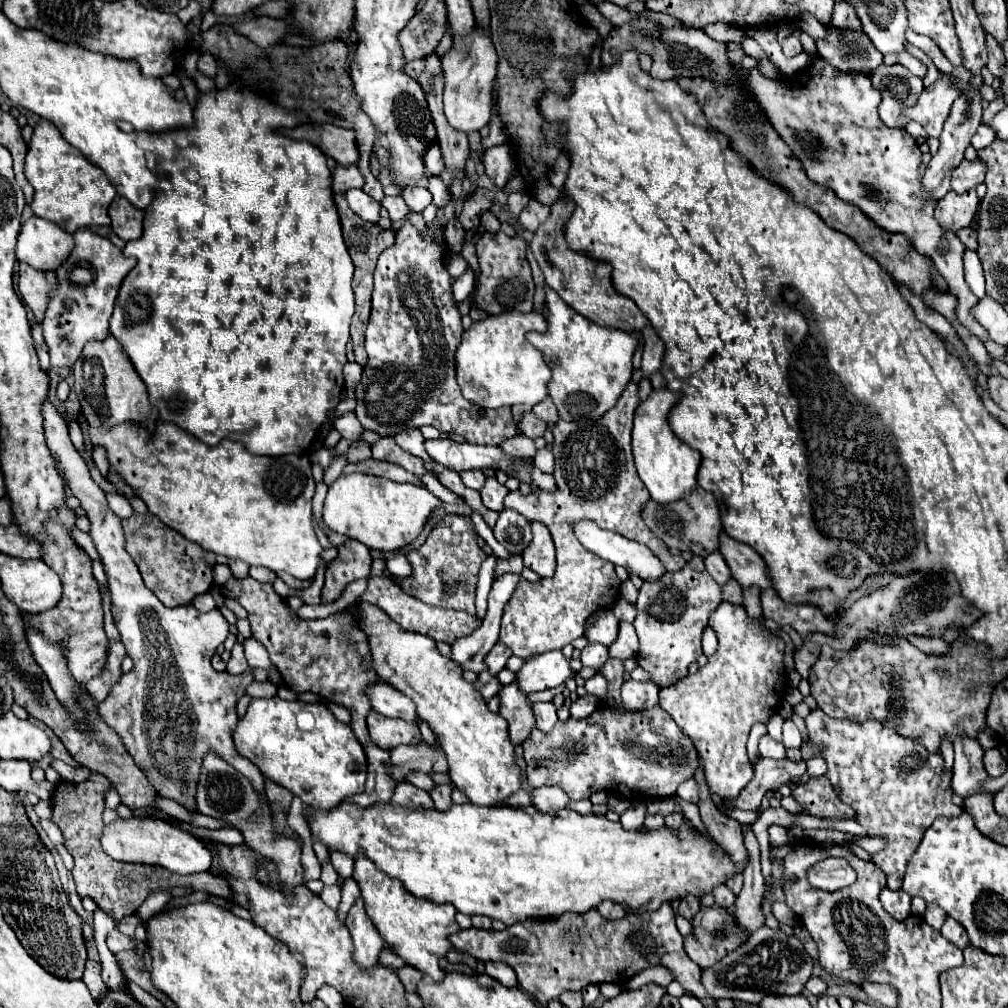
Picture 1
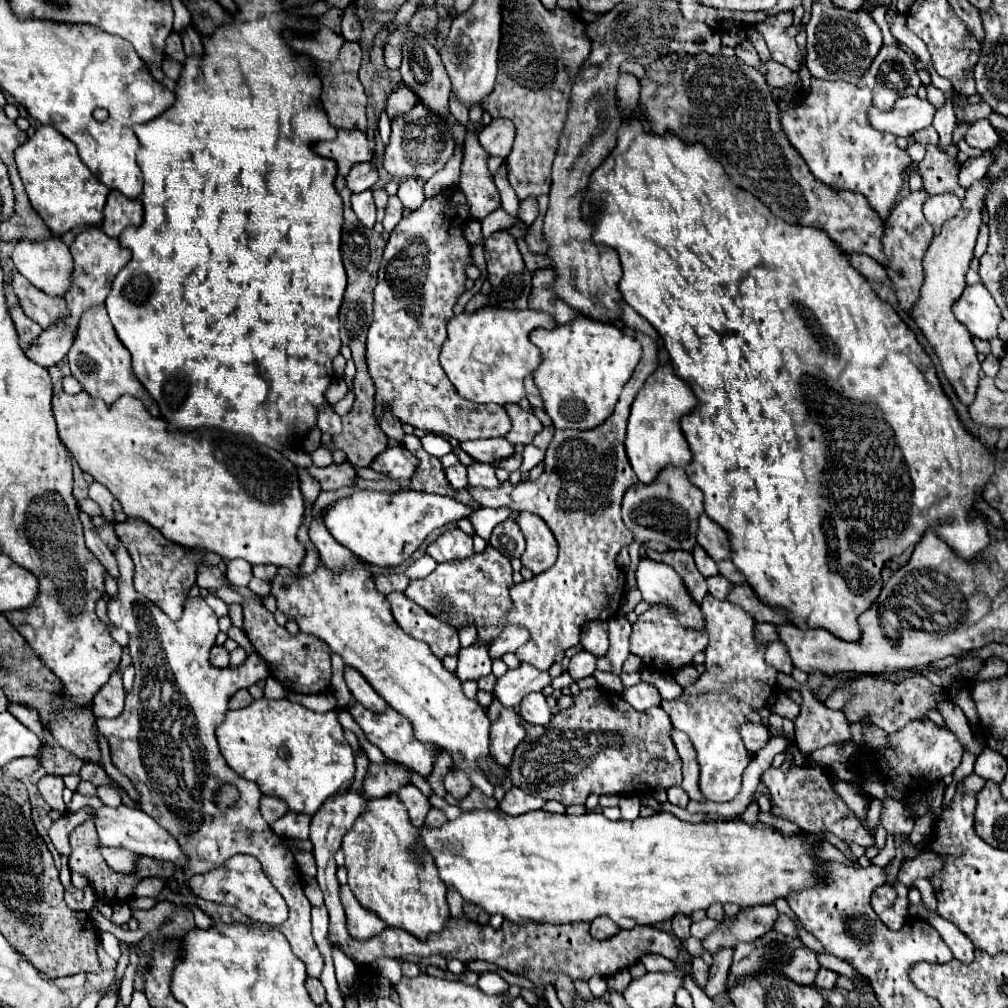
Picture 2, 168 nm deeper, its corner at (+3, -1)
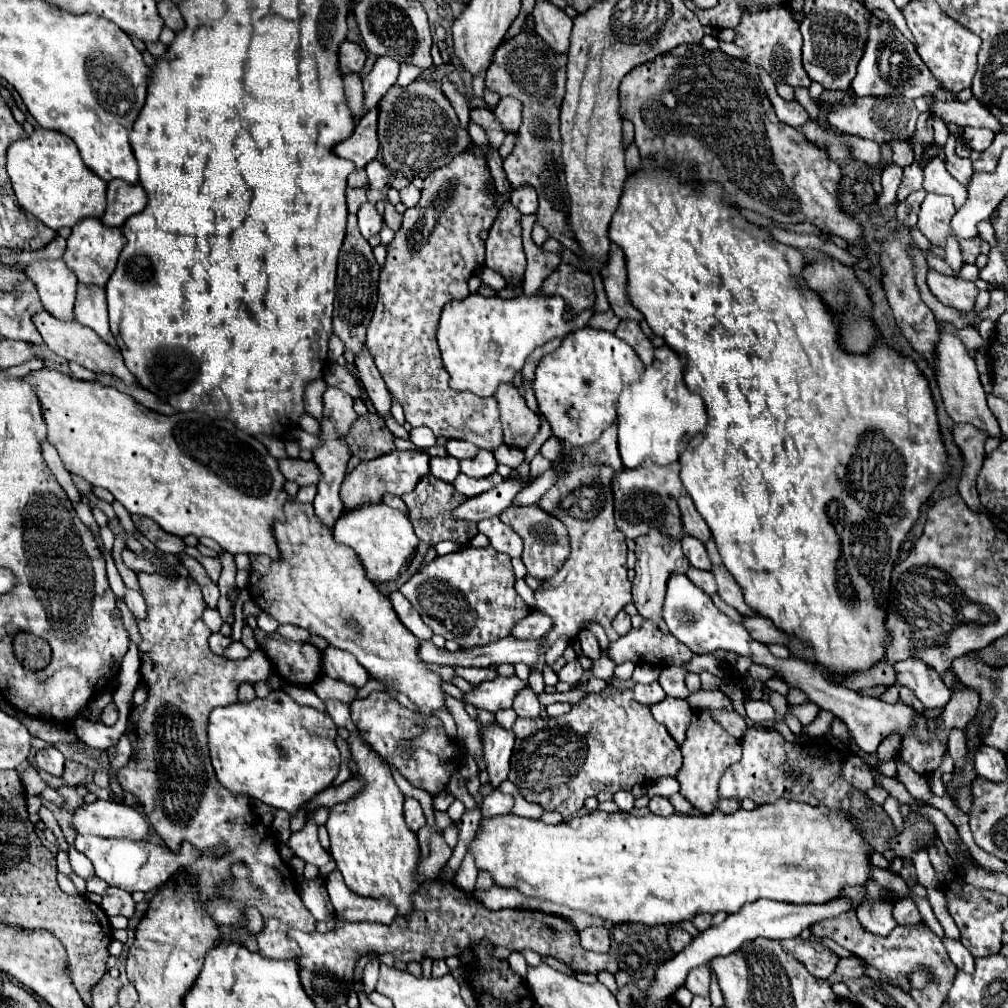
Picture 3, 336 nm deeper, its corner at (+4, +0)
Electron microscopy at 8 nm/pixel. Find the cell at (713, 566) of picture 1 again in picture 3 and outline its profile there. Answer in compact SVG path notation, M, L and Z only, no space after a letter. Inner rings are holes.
M683 536L681 544L683 544L683 552L689 558L691 566L695 566L699 570L711 570L711 560L707 556L707 550L705 550L703 542L699 542L693 536Z

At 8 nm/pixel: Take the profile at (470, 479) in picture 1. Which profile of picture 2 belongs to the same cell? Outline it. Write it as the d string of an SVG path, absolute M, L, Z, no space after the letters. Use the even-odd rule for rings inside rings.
M454 465L454 467L448 467L448 469L446 469L446 477L448 477L450 485L452 485L452 487L456 487L456 489L464 489L464 487L468 487L466 467L464 467L464 465Z

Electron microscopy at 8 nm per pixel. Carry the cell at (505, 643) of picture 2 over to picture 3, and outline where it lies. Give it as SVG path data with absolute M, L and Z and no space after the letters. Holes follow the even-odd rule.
M531 612L527 618L523 618L513 628L513 636L521 638L521 640L527 640L527 638L535 640L535 638L543 638L551 628L553 628L553 622L549 622L549 618L545 618L545 614Z

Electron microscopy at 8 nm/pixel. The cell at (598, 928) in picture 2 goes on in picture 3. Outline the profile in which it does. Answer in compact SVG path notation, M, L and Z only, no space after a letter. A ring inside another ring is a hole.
M601 926L585 928L583 932L579 932L579 938L581 938L581 946L585 950L601 952L601 954L611 950L611 932L607 928L601 928Z

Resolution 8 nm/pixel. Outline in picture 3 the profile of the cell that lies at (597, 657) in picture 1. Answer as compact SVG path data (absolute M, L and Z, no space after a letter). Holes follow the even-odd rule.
M573 660L573 662L567 662L567 664L557 672L557 678L559 678L561 682L567 682L569 686L575 686L575 684L581 680L581 674L583 674L581 664L579 664L577 660Z

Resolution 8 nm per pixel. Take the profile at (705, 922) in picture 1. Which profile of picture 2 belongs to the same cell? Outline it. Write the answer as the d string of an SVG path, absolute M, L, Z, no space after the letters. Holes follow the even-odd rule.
M694 957L694 959L692 959L692 975L694 975L694 979L696 979L696 983L698 983L700 987L706 985L706 981L708 981L708 971L710 971L710 967L708 967L700 957Z

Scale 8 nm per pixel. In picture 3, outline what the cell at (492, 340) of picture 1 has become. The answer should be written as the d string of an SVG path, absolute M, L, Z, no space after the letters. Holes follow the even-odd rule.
M471 294L465 300L449 302L441 312L437 328L443 366L451 376L449 386L453 390L469 390L477 396L493 396L501 382L513 382L513 376L537 346L583 328L594 313L592 307L563 322L563 298L541 294L521 294L513 300Z

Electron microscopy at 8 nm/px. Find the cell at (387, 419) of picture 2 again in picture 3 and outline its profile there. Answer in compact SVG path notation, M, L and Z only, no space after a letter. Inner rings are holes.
M363 346L361 354L355 356L355 364L357 364L357 370L359 370L359 378L361 378L363 386L365 386L367 394L369 394L369 400L375 406L377 414L379 416L389 414L391 396L389 396L389 390L387 390L387 386L385 386L385 382L383 382L383 378L379 374L379 370L377 370L377 366L373 362L373 356L369 354L367 346Z

